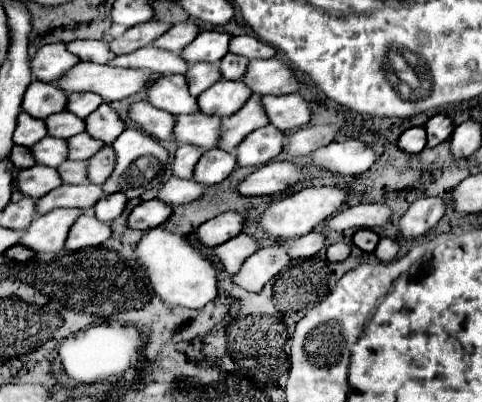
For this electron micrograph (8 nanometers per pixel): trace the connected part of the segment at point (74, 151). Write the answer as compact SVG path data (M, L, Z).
M81 133L75 135L69 141L69 159L91 159L91 155L95 155L97 151L101 151L105 147L105 143L99 143L99 139L91 139L91 135Z

